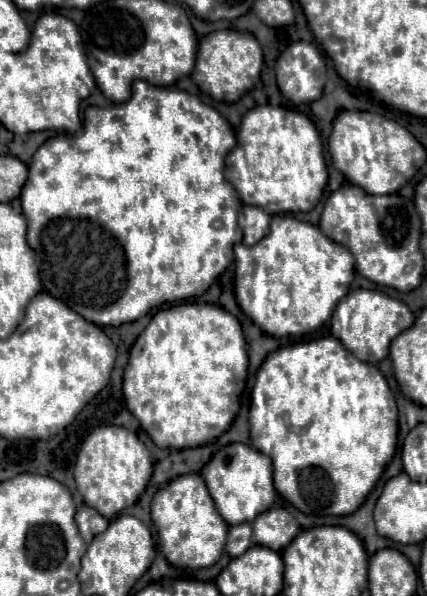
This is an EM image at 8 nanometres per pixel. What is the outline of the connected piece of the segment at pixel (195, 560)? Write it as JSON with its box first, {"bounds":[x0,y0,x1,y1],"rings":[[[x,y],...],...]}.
{"bounds":[151,474,229,568],"rings":[[[199,474],[177,476],[159,488],[151,502],[151,520],[157,528],[161,554],[177,568],[205,568],[219,560],[229,526],[221,520]]]}

